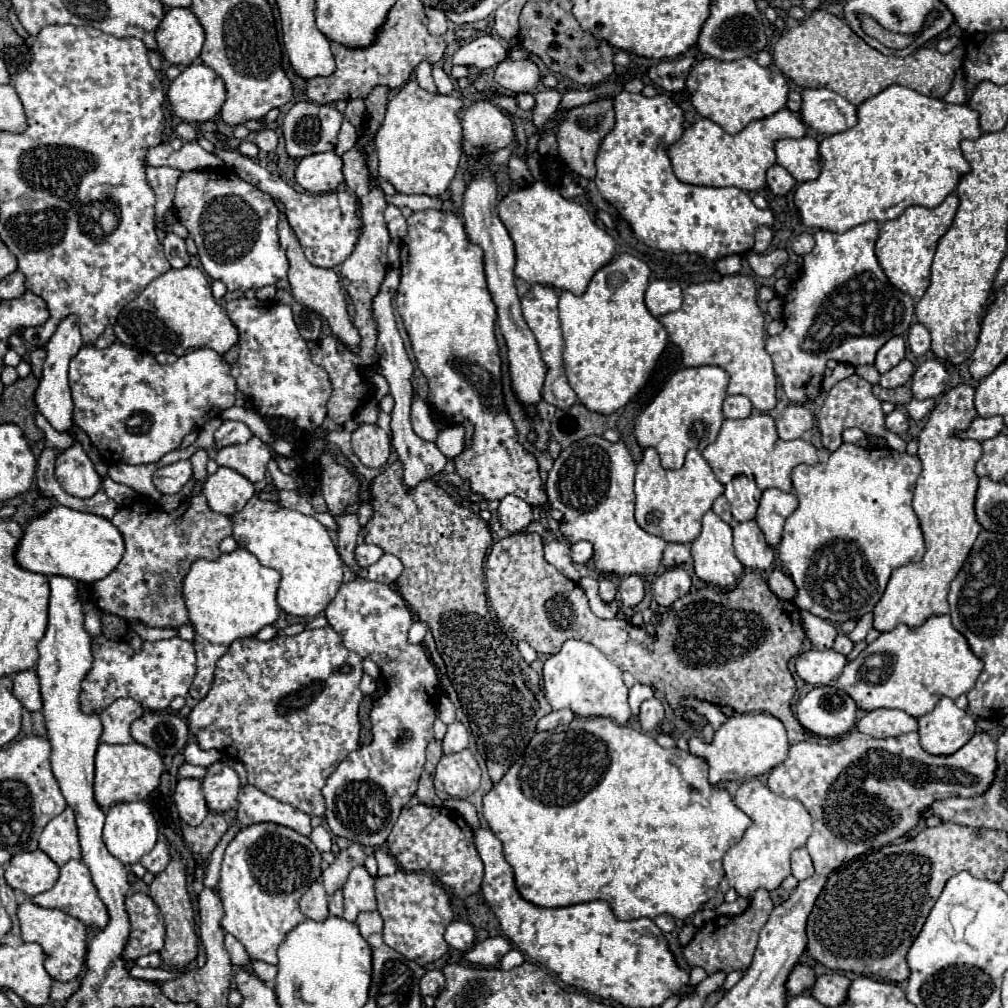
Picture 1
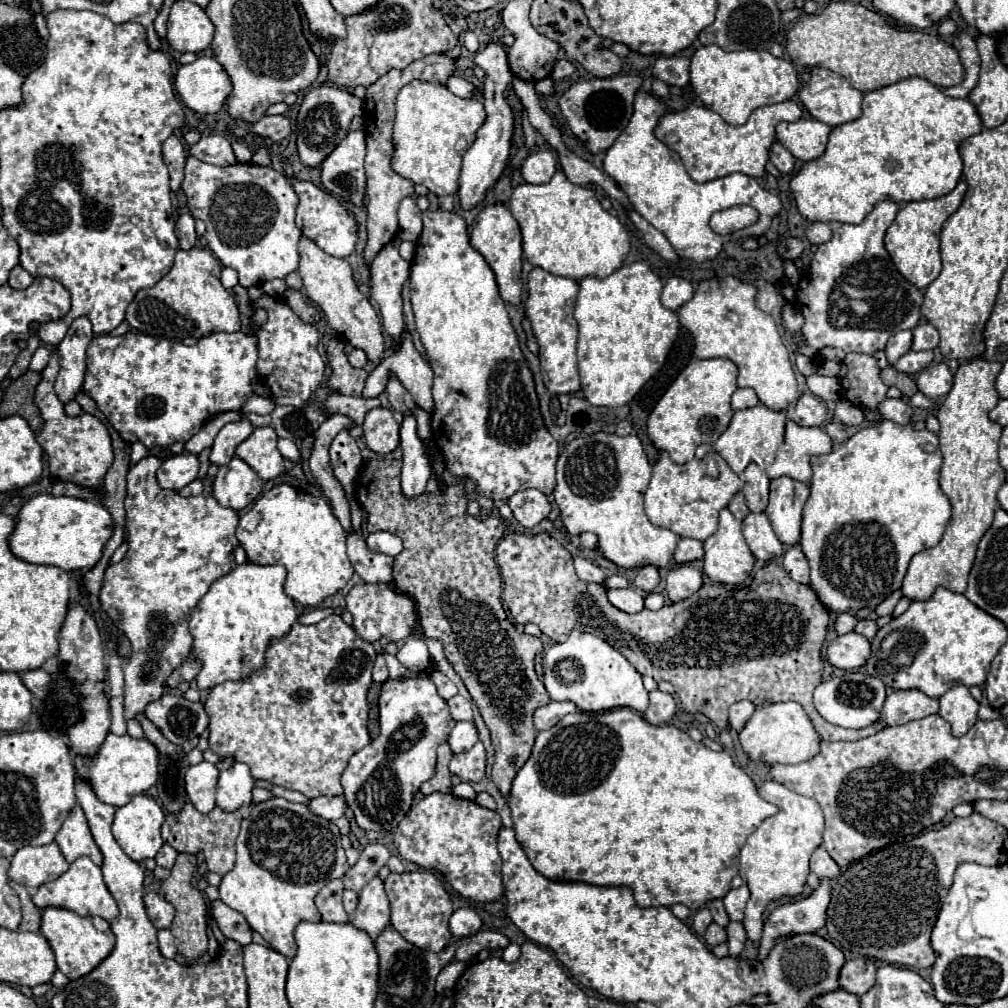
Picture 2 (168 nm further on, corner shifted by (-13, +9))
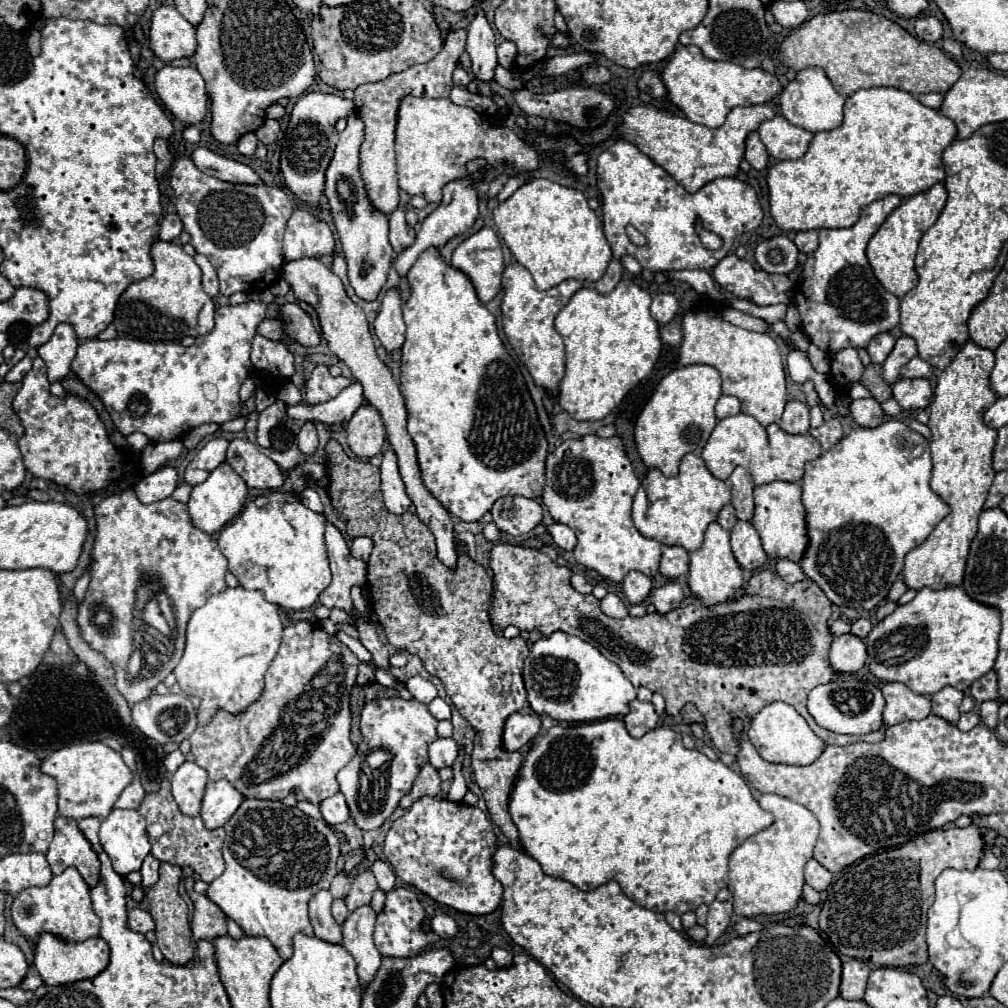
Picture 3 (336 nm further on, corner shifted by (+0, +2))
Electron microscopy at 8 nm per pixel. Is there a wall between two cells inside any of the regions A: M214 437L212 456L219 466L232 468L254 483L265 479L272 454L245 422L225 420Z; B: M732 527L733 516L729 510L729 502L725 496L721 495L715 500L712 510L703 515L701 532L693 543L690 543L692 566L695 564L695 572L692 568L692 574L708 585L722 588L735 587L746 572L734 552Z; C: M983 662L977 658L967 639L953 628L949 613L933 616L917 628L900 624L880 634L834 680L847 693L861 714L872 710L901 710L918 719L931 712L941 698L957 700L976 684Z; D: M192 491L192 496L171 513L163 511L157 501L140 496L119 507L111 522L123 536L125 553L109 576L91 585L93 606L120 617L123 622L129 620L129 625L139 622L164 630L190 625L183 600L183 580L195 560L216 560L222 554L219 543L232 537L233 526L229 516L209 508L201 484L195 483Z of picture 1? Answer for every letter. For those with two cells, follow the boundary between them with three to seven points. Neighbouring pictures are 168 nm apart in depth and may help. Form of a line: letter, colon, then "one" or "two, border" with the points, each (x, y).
A: two, border (254, 435), (244, 442), (230, 443), (214, 452)
B: two, border (711, 510), (722, 519), (732, 526)
C: one
D: one

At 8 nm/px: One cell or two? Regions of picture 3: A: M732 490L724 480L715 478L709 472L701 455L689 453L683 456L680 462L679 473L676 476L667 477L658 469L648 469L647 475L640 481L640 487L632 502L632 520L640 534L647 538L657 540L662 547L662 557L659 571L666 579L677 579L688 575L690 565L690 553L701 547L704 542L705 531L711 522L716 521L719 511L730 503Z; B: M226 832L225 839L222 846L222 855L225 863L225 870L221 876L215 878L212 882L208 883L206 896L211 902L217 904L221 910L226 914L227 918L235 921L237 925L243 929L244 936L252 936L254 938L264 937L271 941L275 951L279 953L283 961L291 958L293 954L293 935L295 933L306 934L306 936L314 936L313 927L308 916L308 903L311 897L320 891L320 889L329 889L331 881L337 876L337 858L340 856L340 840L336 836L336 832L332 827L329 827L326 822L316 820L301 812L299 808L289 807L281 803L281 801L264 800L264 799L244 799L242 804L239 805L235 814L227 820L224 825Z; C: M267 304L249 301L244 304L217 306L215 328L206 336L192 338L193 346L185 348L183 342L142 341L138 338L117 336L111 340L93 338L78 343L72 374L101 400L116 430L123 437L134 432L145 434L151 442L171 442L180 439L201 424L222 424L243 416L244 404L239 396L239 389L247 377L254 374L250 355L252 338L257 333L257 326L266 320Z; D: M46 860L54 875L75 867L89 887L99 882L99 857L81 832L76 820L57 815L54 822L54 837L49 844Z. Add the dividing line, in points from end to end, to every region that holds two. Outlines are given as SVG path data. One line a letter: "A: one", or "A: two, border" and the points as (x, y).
A: two, border (663, 546), (665, 544), (680, 545), (689, 553)
B: one
C: one
D: one

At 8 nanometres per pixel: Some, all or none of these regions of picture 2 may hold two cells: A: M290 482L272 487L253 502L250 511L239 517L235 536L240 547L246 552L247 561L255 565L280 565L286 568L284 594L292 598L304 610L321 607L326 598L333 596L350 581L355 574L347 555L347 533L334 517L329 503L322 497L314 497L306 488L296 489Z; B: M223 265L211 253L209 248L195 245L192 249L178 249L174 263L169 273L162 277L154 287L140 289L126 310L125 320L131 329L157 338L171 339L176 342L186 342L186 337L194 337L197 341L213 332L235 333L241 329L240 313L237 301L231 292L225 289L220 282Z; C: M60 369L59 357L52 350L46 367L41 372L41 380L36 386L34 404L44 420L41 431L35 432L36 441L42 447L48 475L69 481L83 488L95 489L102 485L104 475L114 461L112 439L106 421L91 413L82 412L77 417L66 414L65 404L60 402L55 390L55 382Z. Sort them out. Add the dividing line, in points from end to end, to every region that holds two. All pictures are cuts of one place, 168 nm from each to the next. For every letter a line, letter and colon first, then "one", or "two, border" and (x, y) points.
A: one
B: one
C: one

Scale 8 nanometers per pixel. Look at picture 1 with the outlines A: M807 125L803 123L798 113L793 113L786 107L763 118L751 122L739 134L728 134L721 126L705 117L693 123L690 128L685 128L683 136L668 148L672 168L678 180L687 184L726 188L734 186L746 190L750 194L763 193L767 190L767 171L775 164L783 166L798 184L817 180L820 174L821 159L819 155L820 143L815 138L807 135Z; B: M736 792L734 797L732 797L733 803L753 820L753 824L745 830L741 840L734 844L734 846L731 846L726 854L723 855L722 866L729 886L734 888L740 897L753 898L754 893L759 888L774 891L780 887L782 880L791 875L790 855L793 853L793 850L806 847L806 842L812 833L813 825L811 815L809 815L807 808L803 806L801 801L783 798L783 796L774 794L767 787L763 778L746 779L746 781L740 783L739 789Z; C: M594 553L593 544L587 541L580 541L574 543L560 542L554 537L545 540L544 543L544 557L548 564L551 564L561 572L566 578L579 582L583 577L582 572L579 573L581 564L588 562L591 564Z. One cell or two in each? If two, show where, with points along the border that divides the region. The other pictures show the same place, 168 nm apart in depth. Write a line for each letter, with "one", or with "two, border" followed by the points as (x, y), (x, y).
A: two, border (806, 135), (800, 138), (784, 137), (779, 139), (774, 144), (776, 163)
B: one
C: two, border (570, 543), (571, 560), (579, 566)

